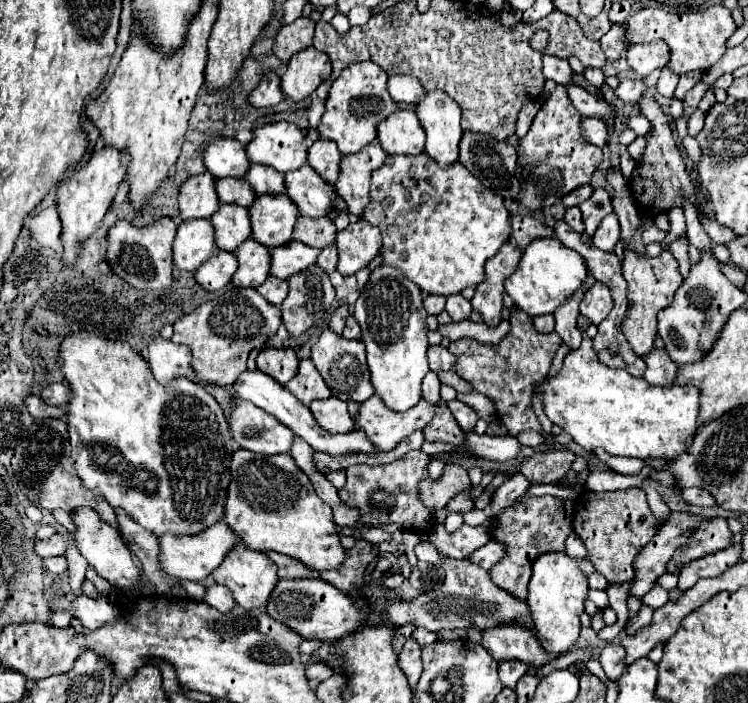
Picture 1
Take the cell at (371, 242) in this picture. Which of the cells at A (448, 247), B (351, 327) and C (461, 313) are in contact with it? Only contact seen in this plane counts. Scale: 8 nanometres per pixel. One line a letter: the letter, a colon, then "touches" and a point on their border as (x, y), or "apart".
A: touches (377, 227)
B: apart
C: apart

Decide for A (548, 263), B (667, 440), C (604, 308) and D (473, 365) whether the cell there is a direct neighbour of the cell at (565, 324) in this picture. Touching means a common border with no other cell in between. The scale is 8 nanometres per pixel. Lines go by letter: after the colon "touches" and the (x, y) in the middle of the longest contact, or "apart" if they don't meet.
A: touches (570, 295)
B: touches (579, 344)
C: touches (582, 297)
D: touches (559, 335)

